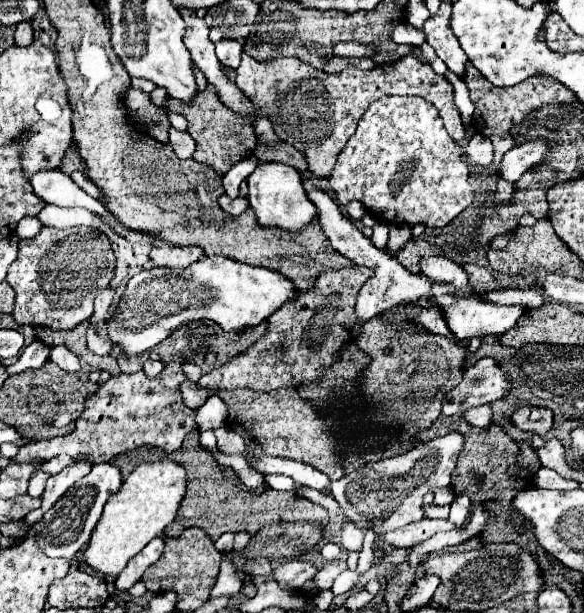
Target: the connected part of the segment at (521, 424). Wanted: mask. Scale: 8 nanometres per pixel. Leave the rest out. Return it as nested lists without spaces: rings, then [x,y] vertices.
[[[522,407],[512,415],[514,427],[544,437],[552,429],[552,411],[542,407]]]

